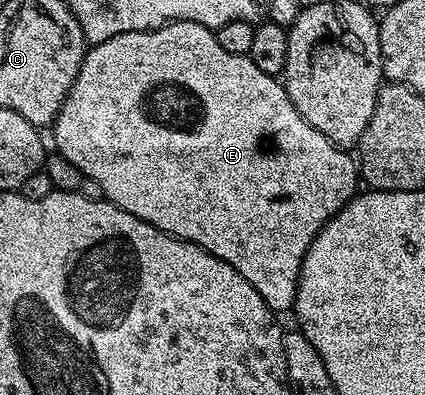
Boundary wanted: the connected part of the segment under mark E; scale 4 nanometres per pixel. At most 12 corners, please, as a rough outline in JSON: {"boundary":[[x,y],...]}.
{"boundary":[[203,24],[85,51],[105,198],[292,311],[359,166]]}

